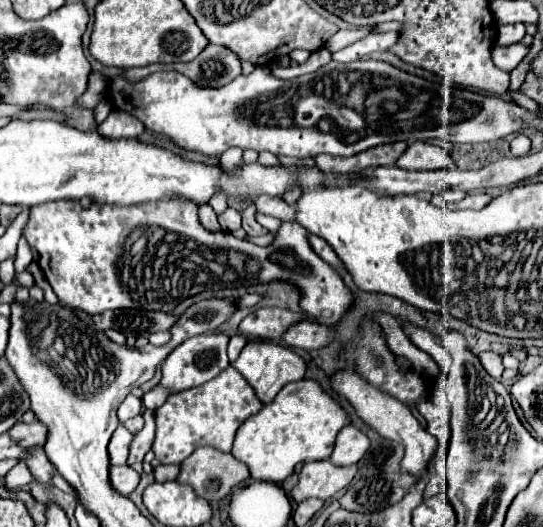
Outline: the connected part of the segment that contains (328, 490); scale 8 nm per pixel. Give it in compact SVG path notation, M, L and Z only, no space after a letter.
M329 459L305 463L299 475L299 483L291 491L291 497L297 503L311 497L319 497L327 501L337 491L345 489L355 475L357 475L357 465L337 467Z

